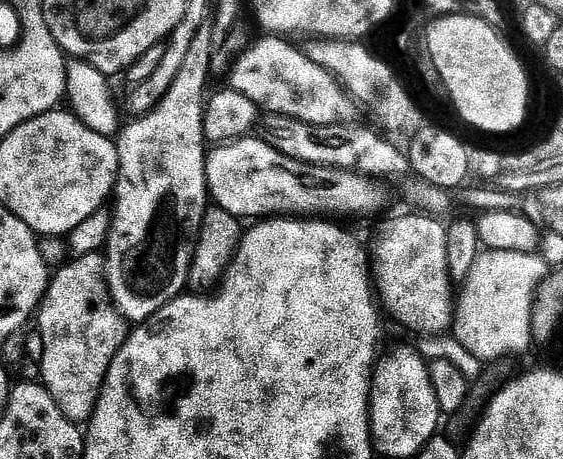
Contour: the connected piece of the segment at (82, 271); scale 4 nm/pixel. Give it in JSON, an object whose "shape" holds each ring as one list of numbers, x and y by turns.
{"shape":[[100,253,82,254,69,261,66,261,50,277,49,286,45,289,45,297,41,299,39,313,35,318,35,322,41,325,39,381,51,396,51,400,55,400,59,412,67,416,67,420,85,424,93,417,101,395,101,385,105,382,111,360,116,356,117,349,125,343,127,323,109,300,107,287,103,281,102,255]]}

